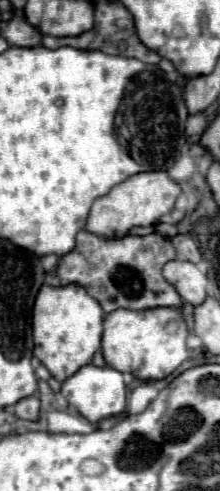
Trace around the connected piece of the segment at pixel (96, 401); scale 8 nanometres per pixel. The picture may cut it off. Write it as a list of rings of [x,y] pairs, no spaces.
[[[83,365],[75,375],[71,375],[69,379],[63,381],[61,395],[69,401],[71,409],[81,413],[91,423],[99,423],[101,419],[111,417],[111,415],[119,415],[125,409],[127,389],[125,389],[123,375],[119,371],[115,371],[113,367],[107,367],[107,365],[105,367]]]

